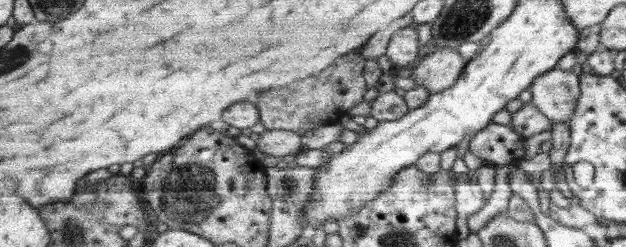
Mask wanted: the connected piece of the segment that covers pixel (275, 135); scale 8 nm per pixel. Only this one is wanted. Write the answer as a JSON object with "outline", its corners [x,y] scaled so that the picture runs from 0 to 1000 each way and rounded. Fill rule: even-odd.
{"outline":[[[425,526],[415,547],[411,599],[427,632],[454,640],[458,628],[478,632],[481,547],[458,526]]]}

